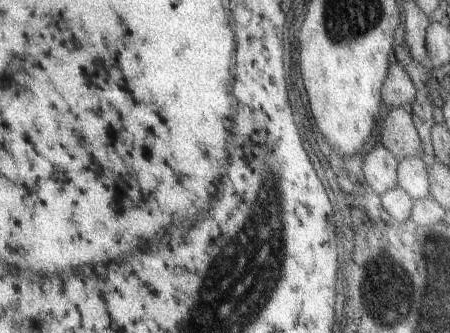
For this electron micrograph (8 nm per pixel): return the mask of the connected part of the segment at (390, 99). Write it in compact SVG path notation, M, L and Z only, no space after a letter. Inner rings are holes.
M389 64L388 68L380 90L383 104L388 108L403 106L403 104L410 105L414 99L414 86L409 76L405 74L400 64Z

